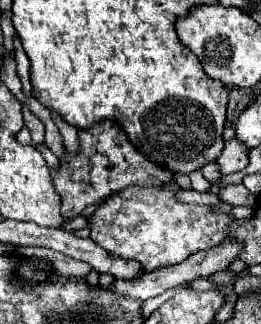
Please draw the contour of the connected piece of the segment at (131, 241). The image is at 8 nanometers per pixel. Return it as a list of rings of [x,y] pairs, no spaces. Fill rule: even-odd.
[[[172,180],[162,188],[130,186],[110,196],[90,218],[90,238],[114,256],[138,260],[146,272],[178,264],[194,252],[218,246],[218,236],[224,236],[228,224],[232,224],[232,216],[228,214],[232,206],[218,204],[216,208],[208,208],[182,204],[176,200],[178,190],[178,184]]]

